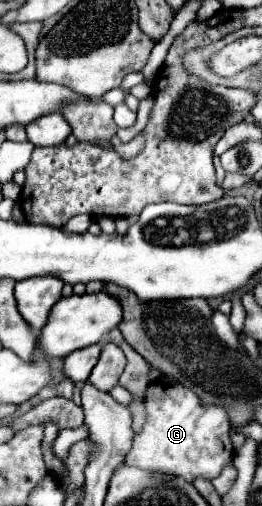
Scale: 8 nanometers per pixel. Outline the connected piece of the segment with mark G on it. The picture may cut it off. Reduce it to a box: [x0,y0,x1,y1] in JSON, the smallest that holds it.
[125,382,233,482]

